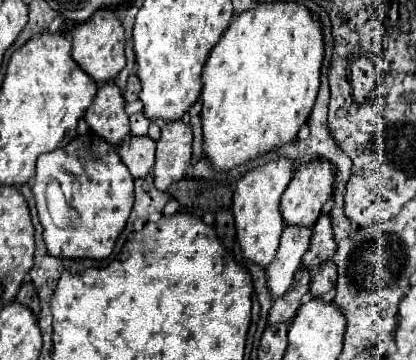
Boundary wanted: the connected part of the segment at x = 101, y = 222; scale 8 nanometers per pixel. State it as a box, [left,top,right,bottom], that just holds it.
[32,132,134,260]

